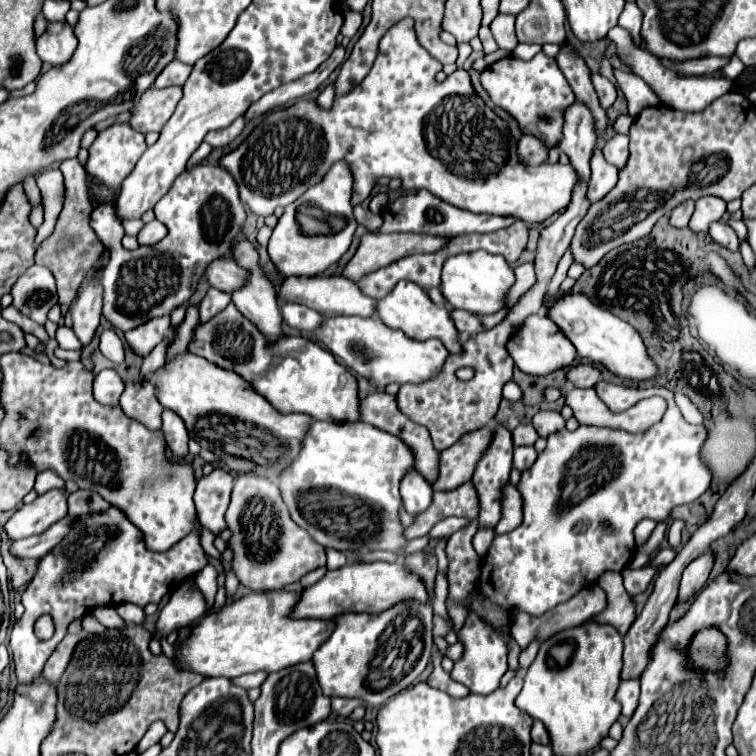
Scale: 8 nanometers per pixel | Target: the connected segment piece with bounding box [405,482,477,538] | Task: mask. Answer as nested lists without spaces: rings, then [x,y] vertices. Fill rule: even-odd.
[[[471,482],[463,484],[459,490],[453,492],[435,492],[431,508],[415,518],[415,524],[405,530],[405,536],[407,538],[427,536],[429,530],[439,520],[449,516],[467,516],[467,518],[477,516],[477,496]]]

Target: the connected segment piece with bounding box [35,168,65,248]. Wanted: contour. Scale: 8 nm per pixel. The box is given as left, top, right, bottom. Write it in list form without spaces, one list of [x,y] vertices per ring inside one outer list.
[[[49,168],[49,170],[41,172],[41,174],[37,174],[37,186],[39,186],[41,196],[43,196],[45,220],[43,220],[43,224],[37,228],[35,248],[39,248],[41,242],[53,234],[57,216],[59,216],[59,212],[61,212],[61,208],[63,208],[65,182],[63,182],[61,170],[59,170],[59,168]]]

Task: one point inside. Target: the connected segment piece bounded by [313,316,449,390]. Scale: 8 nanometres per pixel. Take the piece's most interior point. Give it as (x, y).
(384, 355)

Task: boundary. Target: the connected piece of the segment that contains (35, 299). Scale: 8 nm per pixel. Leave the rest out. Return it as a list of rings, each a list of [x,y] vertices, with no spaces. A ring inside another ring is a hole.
[[[31,266],[11,290],[13,306],[27,318],[45,324],[47,312],[57,304],[55,278],[43,266]]]

